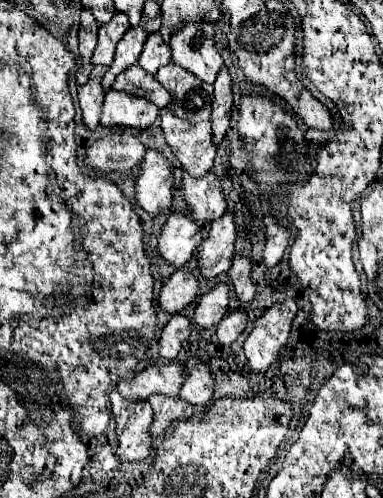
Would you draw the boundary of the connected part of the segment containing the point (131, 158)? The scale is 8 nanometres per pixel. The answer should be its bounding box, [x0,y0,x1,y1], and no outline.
[85,135,145,173]

